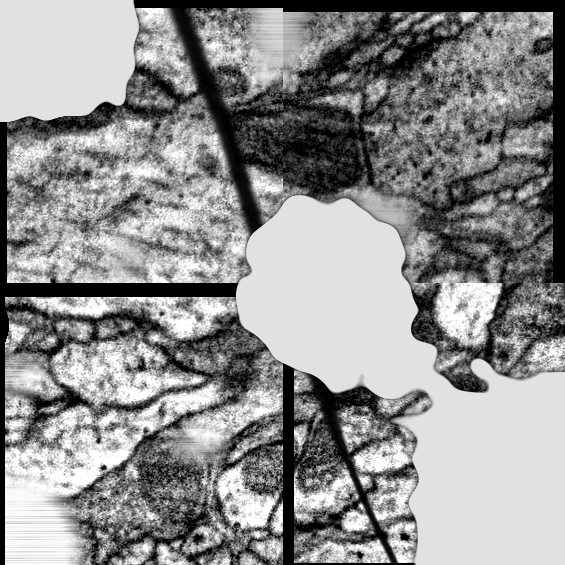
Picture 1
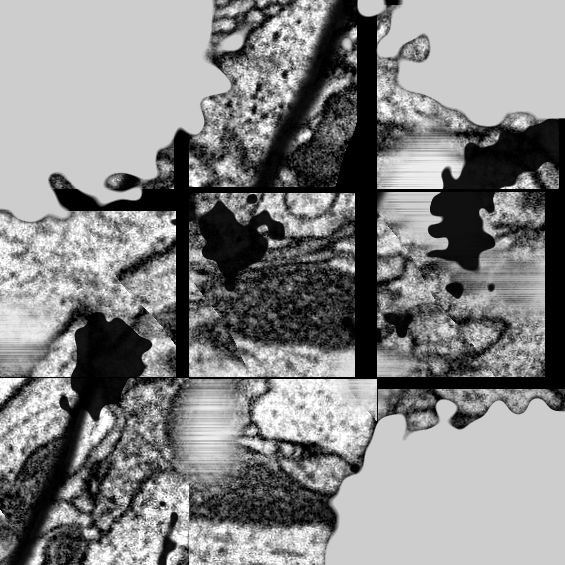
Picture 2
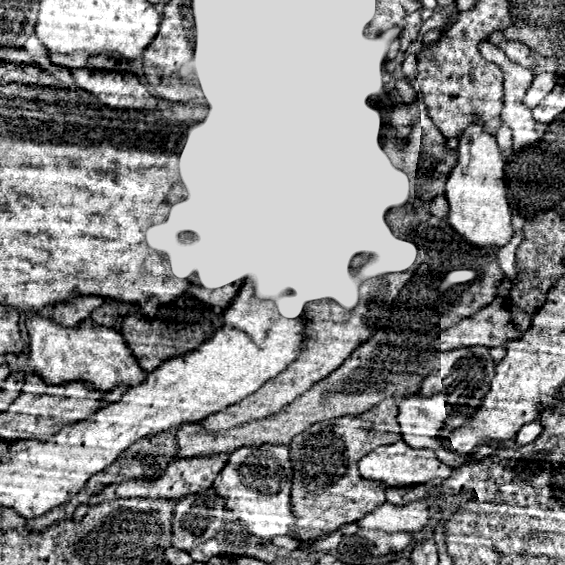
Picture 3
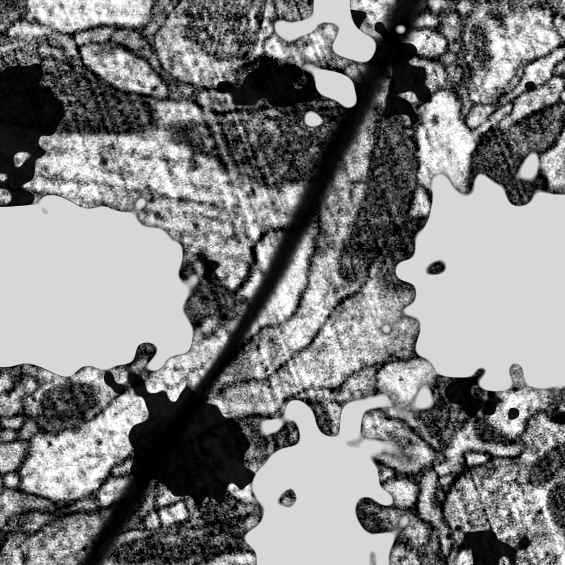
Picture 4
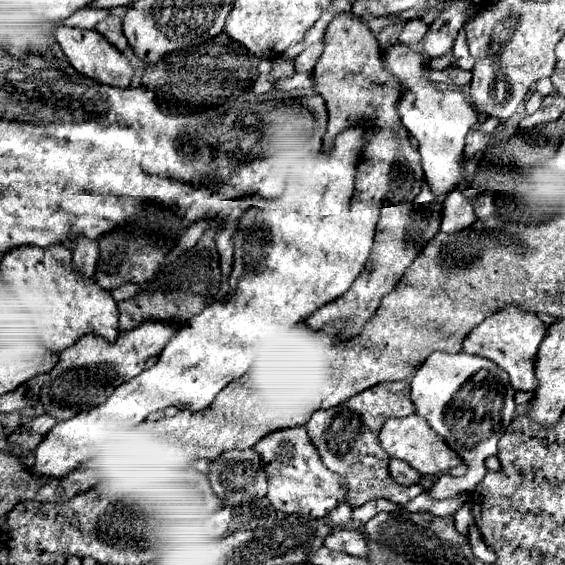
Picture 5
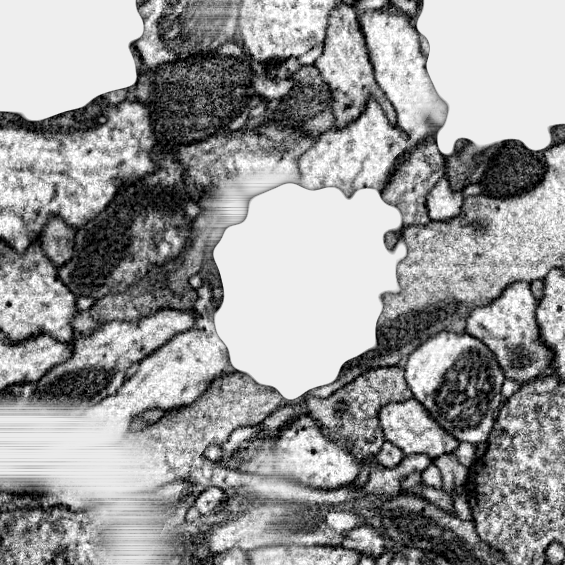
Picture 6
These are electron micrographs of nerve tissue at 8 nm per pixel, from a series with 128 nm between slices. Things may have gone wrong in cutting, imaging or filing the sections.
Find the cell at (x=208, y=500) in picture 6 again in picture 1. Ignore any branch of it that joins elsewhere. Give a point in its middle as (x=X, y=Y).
(x=220, y=562)

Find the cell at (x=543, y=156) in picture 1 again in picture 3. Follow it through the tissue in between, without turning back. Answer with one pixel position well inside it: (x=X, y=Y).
(x=517, y=80)

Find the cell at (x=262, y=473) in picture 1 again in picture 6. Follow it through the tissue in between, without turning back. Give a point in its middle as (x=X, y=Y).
(x=303, y=454)

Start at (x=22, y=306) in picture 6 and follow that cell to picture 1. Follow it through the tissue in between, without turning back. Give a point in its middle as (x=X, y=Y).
(x=124, y=373)

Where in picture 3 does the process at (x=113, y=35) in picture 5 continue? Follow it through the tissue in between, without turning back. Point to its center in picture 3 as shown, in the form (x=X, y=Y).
(x=105, y=61)

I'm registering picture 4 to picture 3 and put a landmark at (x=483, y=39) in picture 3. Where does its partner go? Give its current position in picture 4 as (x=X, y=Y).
(x=452, y=38)

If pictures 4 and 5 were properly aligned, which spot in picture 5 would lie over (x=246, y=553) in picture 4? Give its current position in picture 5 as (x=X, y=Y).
(x=281, y=564)

